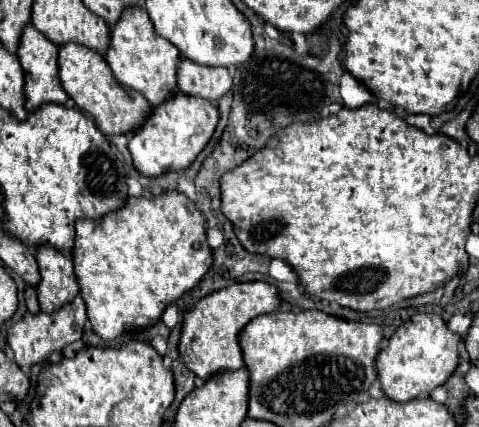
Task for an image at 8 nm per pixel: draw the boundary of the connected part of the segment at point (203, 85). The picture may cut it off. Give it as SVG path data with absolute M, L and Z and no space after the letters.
M181 60L179 90L187 96L199 96L217 104L233 88L233 78L227 70L195 66L195 62Z

